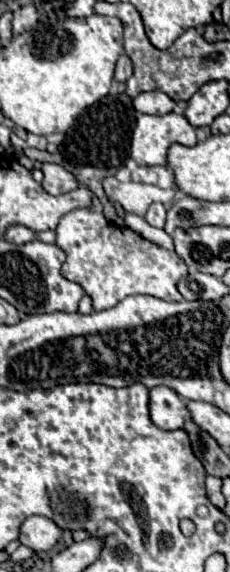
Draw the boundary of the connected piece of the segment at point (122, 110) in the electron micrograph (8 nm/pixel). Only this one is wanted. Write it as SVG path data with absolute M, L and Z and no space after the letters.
M108 94L78 116L76 124L66 132L66 138L60 144L56 156L42 156L42 162L46 160L58 162L68 172L72 172L80 184L90 188L98 196L106 220L110 224L116 224L118 228L124 226L124 218L120 218L116 214L116 208L108 202L102 188L102 180L114 176L124 158L130 156L130 138L134 124L136 124L136 110L132 106L132 98L128 98L126 94Z

